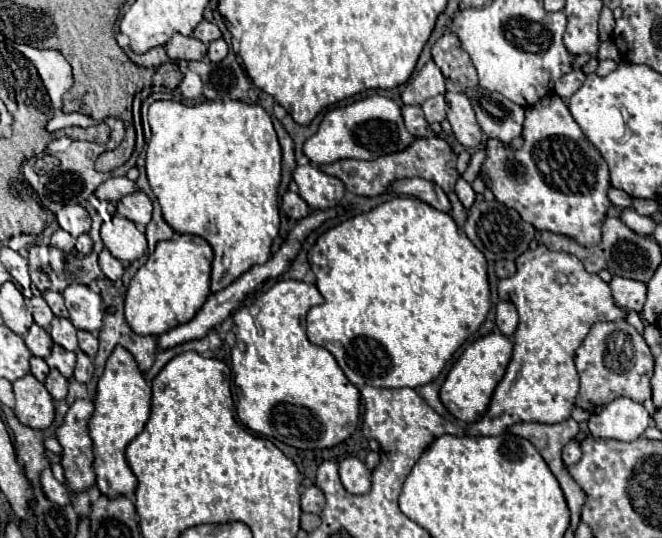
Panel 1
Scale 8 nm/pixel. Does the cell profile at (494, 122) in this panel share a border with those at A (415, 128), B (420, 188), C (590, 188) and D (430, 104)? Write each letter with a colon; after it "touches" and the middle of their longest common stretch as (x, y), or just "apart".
A: apart
B: apart
C: touches (498, 138)
D: apart

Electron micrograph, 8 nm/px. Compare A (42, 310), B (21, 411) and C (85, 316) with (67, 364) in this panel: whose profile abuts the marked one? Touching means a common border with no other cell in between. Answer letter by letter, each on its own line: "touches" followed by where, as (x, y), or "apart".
A: apart
B: apart
C: apart

